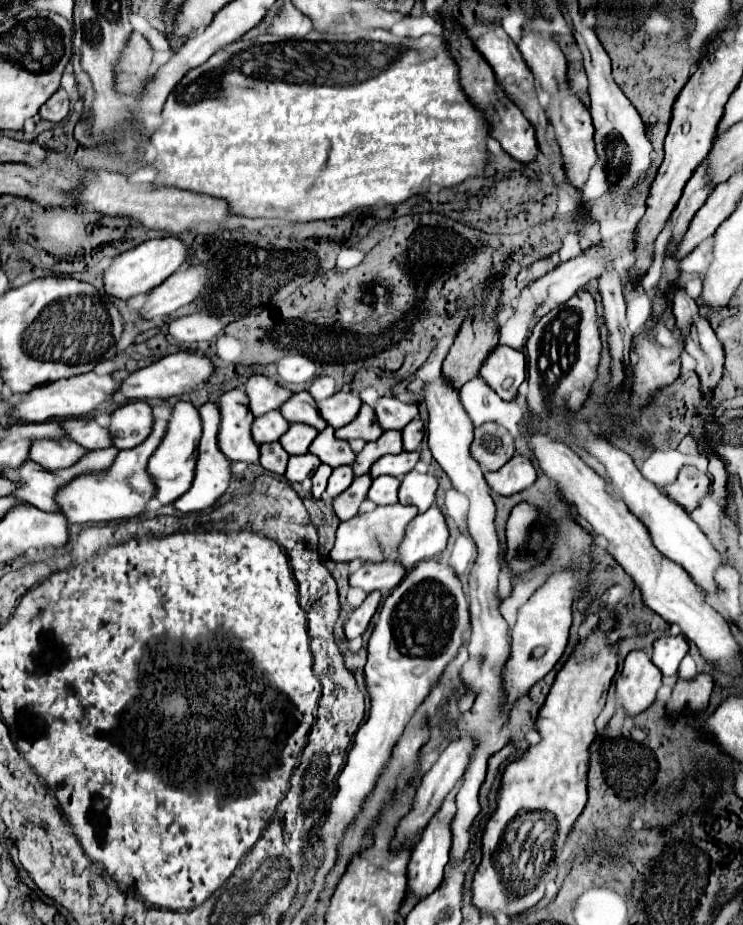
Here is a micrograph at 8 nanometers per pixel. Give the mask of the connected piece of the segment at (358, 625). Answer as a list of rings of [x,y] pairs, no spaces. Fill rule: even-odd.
[[[371,592],[365,602],[353,610],[353,614],[349,616],[349,620],[345,622],[345,634],[347,634],[347,640],[353,640],[353,638],[359,638],[367,626],[369,626],[369,620],[373,618],[373,614],[377,612],[377,606],[379,606],[379,600],[381,600],[381,592]]]

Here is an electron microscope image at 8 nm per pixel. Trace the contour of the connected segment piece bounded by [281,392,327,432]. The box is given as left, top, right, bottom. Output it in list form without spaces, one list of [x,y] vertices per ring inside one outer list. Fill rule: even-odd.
[[[299,392],[293,394],[283,406],[281,406],[281,414],[285,420],[289,422],[303,422],[309,424],[313,428],[317,428],[319,432],[327,428],[327,422],[321,418],[315,400],[311,398],[309,392]]]

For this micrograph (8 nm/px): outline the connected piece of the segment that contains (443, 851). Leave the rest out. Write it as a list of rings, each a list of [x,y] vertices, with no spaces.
[[[433,818],[411,852],[407,886],[417,900],[423,900],[433,894],[443,880],[443,870],[449,862],[451,848],[449,830],[449,822],[437,822]]]

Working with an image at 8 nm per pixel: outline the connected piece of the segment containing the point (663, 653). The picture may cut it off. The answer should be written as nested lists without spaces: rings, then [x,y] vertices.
[[[661,636],[653,644],[653,664],[661,670],[663,676],[675,676],[679,662],[689,652],[689,644],[685,636]]]

